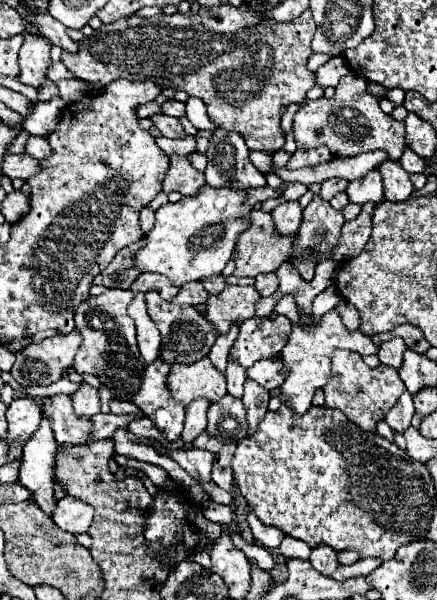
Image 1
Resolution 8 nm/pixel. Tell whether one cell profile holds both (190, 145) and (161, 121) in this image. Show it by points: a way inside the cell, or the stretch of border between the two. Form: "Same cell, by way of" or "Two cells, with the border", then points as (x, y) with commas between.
Two cells, with the border (162, 136), (170, 139), (183, 140), (189, 138), (189, 136)

